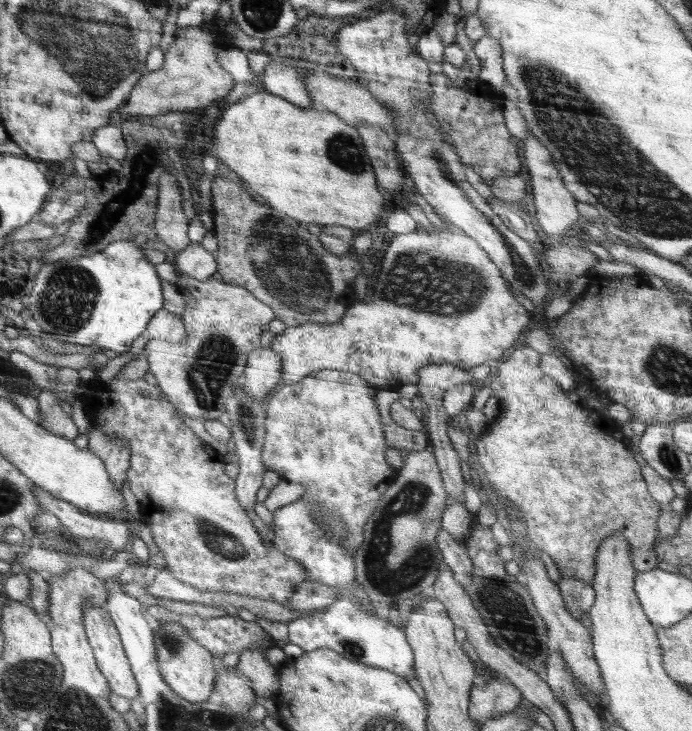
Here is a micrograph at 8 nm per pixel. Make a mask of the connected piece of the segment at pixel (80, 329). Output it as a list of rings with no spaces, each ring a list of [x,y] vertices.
[[[117,240],[105,250],[78,258],[55,260],[41,266],[33,277],[33,289],[28,295],[30,302],[26,315],[35,321],[45,333],[66,343],[96,344],[115,353],[130,351],[132,342],[145,334],[155,312],[163,308],[163,292],[155,266],[145,259],[145,249],[134,240]]]

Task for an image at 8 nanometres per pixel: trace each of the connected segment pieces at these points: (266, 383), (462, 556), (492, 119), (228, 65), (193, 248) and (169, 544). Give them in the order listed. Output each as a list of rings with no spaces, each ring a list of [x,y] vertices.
[[[258,347],[248,355],[244,374],[244,393],[252,397],[254,401],[266,400],[271,394],[272,389],[281,384],[282,378],[282,357],[270,347]]]
[[[442,527],[437,532],[436,542],[440,547],[443,562],[451,568],[454,578],[465,588],[469,583],[472,568],[472,561],[468,558],[467,550],[454,541],[449,532]]]
[[[431,73],[430,84],[433,90],[430,102],[431,111],[447,134],[459,161],[470,166],[486,183],[498,177],[516,176],[522,163],[518,157],[518,138],[514,137],[504,124],[502,110],[496,108],[491,97],[475,95],[455,85],[444,73]]]
[[[230,44],[224,50],[218,51],[216,58],[219,65],[232,76],[236,83],[253,84],[256,92],[263,90],[260,76],[250,71],[246,51]]]
[[[190,243],[175,257],[176,268],[196,280],[206,280],[217,271],[214,253],[204,249],[201,243]]]
[[[118,376],[109,382],[89,382],[87,387],[85,402],[89,404],[86,412],[90,420],[104,421],[102,431],[110,439],[120,436],[127,442],[131,454],[128,486],[140,503],[140,514],[147,517],[154,542],[166,560],[165,568],[178,580],[200,590],[235,592],[253,599],[270,598],[285,605],[296,587],[306,580],[305,568],[295,558],[280,552],[273,542],[272,549],[264,547],[258,529],[238,503],[235,480],[224,473],[224,459],[216,458],[214,448],[184,424],[177,408],[168,402],[159,386],[151,386],[145,378],[128,380]]]

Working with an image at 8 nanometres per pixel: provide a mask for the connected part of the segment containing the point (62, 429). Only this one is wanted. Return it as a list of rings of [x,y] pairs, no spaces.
[[[42,389],[38,402],[39,426],[60,437],[74,440],[76,437],[79,437],[78,429],[71,418],[60,407],[61,403],[62,401],[58,399],[58,395],[54,395],[48,389]]]

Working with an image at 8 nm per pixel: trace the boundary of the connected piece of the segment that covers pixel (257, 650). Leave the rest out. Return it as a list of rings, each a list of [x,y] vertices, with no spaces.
[[[250,647],[238,654],[237,671],[249,678],[256,696],[273,698],[280,688],[279,668],[274,667],[264,659],[267,647]]]

